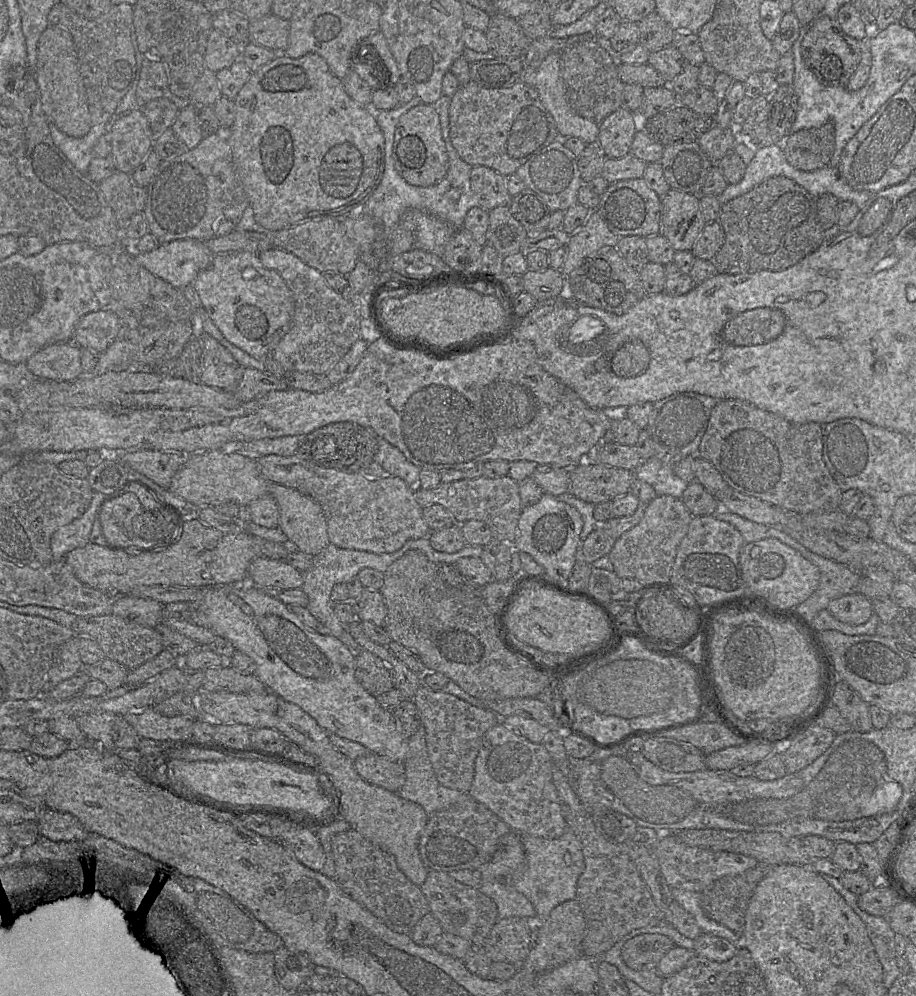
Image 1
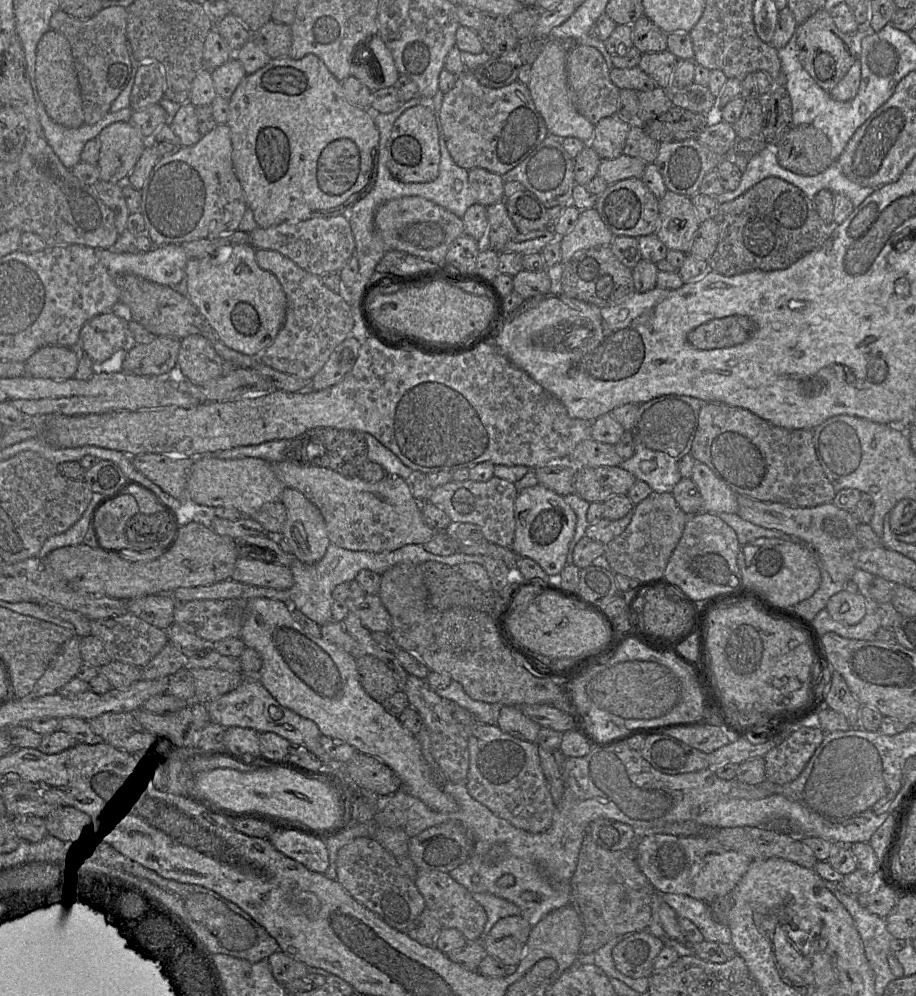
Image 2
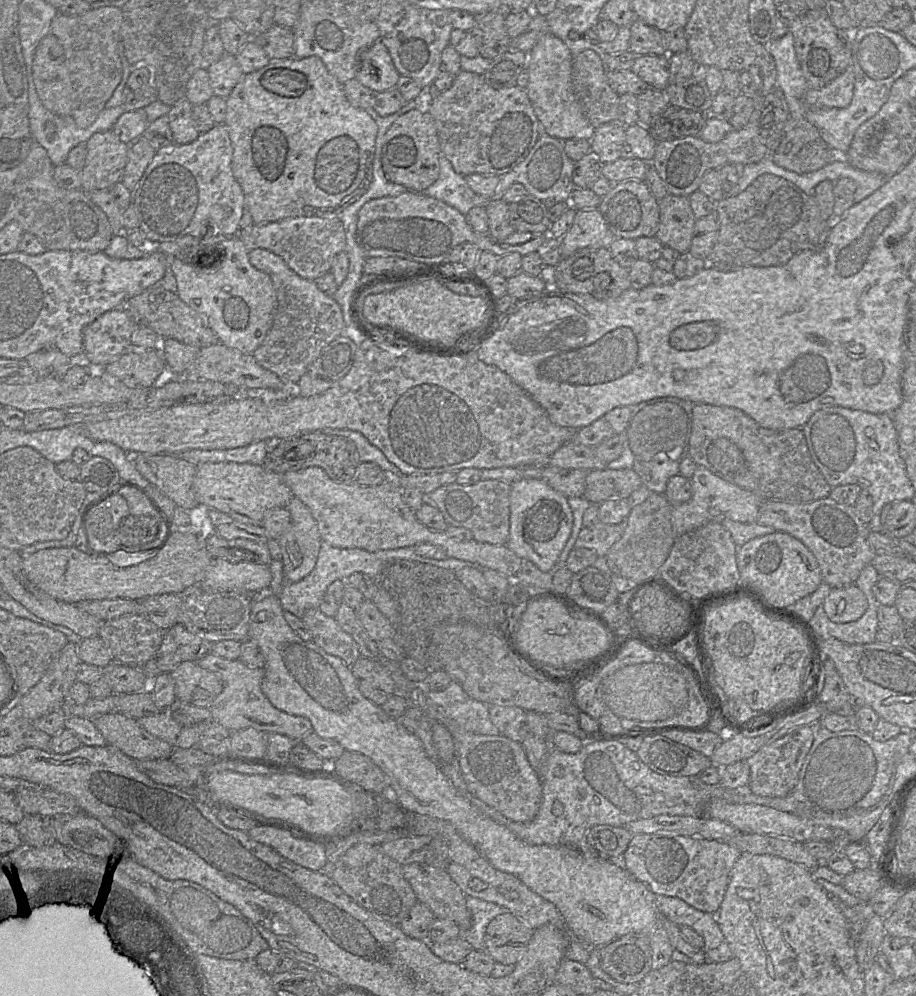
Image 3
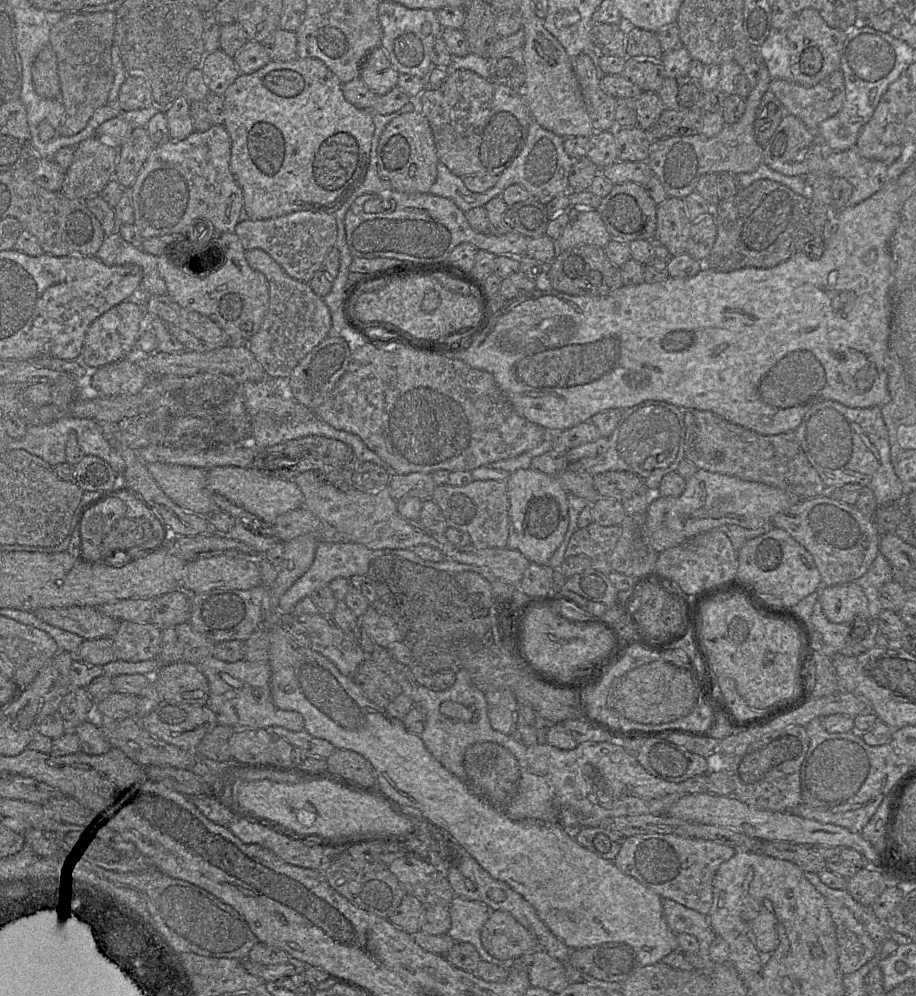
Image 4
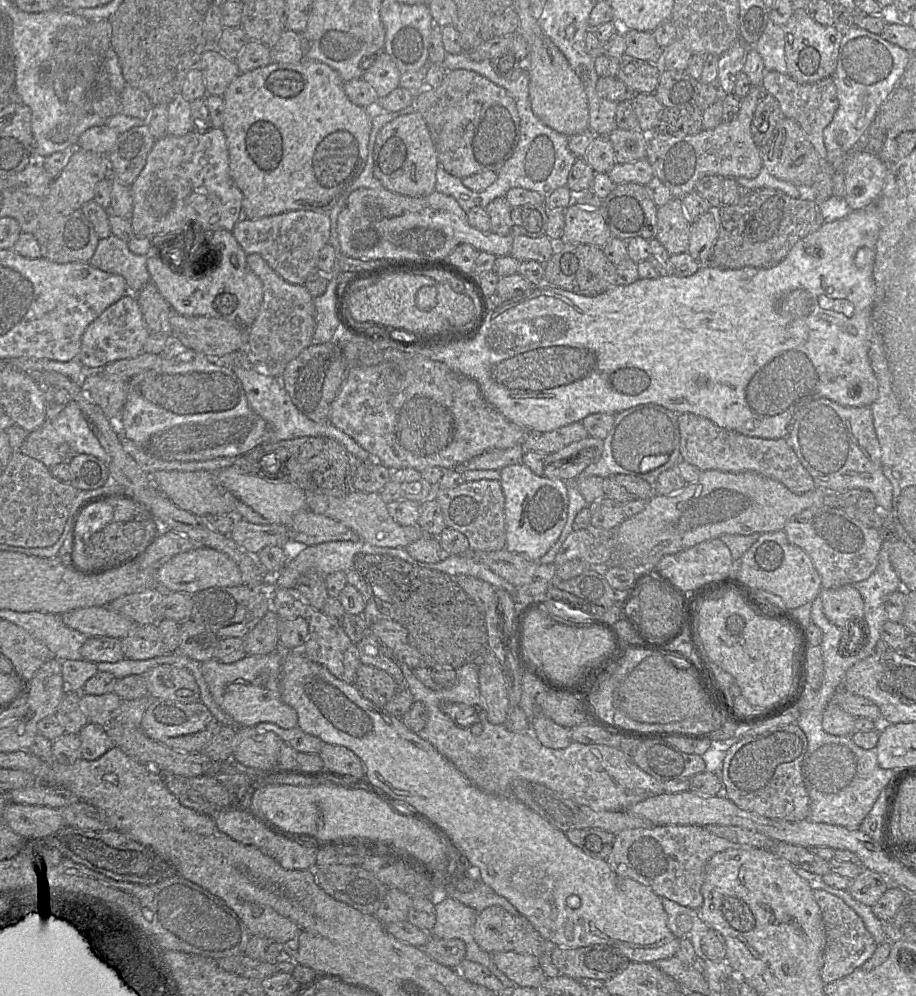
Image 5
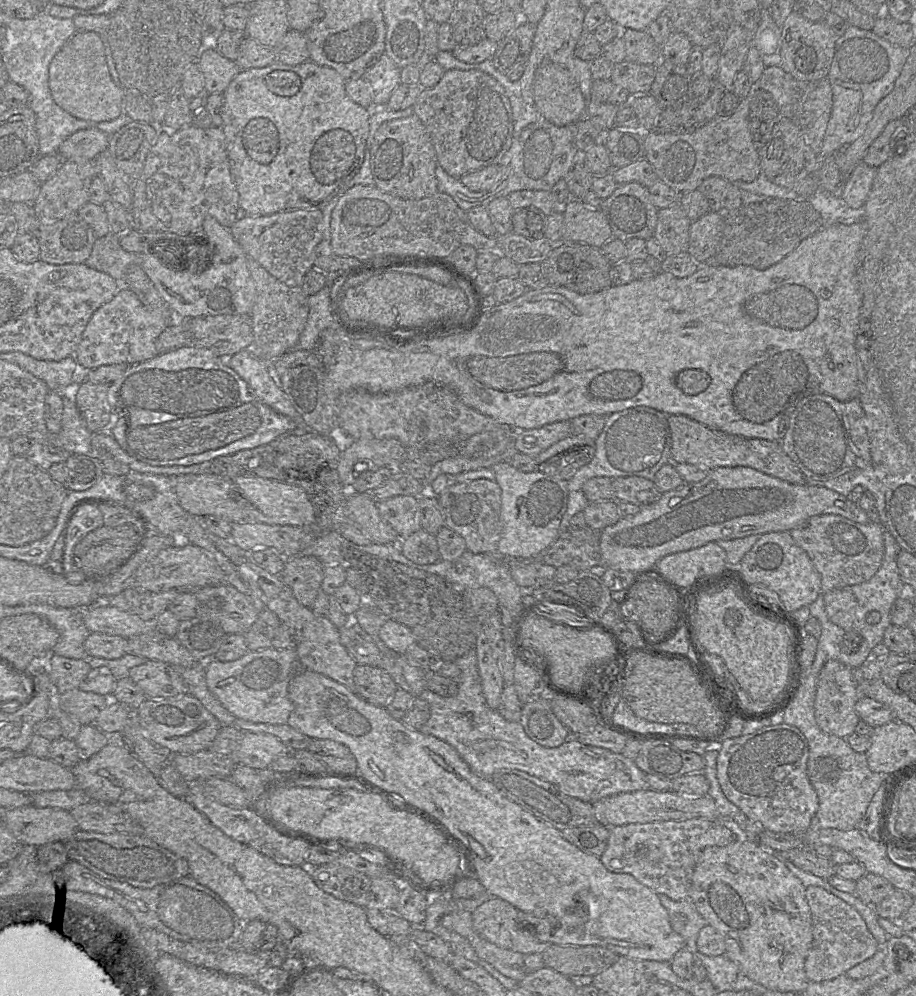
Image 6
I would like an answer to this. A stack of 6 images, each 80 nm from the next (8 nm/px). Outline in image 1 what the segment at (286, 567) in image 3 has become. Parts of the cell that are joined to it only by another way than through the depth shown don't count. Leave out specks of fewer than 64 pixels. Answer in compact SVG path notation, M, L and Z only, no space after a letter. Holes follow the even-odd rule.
M271 483L269 494L279 507L279 527L288 540L297 545L299 552L316 556L330 544L327 520L321 505L309 496L277 483Z

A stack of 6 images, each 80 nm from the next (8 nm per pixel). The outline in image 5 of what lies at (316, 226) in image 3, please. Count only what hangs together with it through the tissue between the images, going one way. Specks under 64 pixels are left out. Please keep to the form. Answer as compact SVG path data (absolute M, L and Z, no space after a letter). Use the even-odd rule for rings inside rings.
M296 210L238 221L231 232L247 255L259 254L284 280L304 284L308 275L317 269L319 253L329 241L330 224L328 213Z

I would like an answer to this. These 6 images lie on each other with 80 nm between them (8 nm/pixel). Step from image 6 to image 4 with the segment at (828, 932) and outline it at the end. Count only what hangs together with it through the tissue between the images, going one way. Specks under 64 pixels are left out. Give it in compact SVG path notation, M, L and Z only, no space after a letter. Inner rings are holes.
M826 897L826 905L836 928L840 970L843 975L851 974L878 953L878 945L845 904Z

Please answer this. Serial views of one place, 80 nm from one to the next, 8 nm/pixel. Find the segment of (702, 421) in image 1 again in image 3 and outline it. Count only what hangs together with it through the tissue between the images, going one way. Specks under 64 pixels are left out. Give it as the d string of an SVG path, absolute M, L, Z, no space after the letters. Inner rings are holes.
M661 397L633 407L627 427L620 433L623 434L623 451L607 468L631 469L652 493L664 494L668 480L679 474L680 462L688 456L694 405L676 397Z

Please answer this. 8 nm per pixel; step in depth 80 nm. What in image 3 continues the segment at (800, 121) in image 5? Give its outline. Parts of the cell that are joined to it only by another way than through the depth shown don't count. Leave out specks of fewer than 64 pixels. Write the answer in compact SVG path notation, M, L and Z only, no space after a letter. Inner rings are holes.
M852 64L836 79L819 89L809 89L804 100L810 108L846 108L854 93L855 74Z

